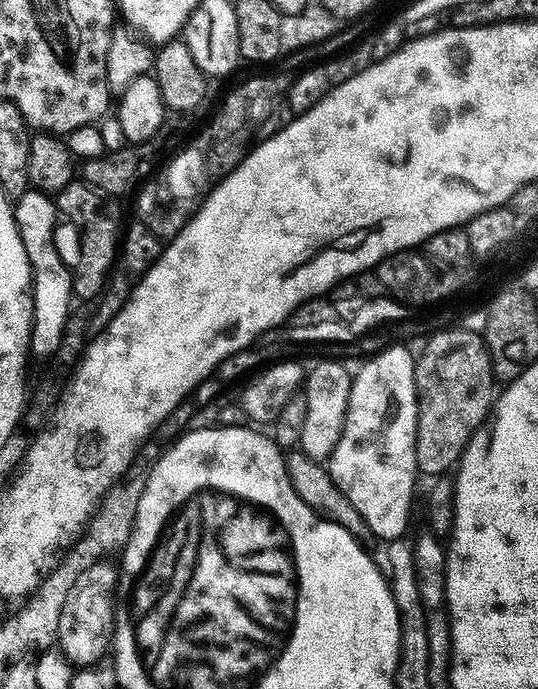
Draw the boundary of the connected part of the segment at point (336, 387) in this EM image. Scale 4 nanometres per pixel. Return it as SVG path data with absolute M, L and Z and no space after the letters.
M320 358L316 362L313 368L307 369L306 379L302 385L302 394L306 398L306 423L302 426L302 438L298 448L310 458L327 462L332 456L334 446L338 446L342 438L353 373L350 368L348 372L348 364L339 359Z

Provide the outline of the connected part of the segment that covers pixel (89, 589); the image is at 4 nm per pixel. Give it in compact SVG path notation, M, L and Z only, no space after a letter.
M101 558L95 564L89 564L86 570L82 570L66 598L65 605L62 606L62 618L57 628L58 646L76 666L99 665L99 660L107 652L109 655L114 644L120 573L115 563L112 565L107 562L107 559Z

